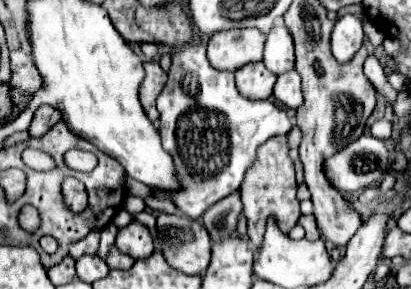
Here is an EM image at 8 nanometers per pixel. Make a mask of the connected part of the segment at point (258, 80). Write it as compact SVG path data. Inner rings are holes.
M248 63L236 71L236 87L248 99L272 97L276 75L266 69L264 63Z

